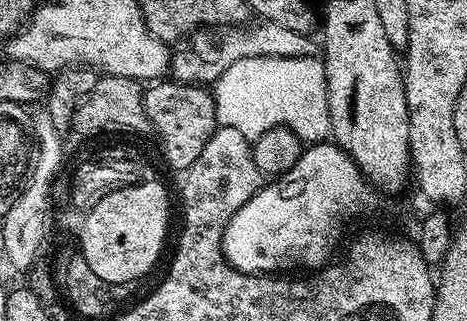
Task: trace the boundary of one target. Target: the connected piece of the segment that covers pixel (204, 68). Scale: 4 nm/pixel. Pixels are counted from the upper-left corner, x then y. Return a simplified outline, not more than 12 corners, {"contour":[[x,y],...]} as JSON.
{"contour":[[276,21],[199,29],[169,74],[212,85],[248,57],[314,57],[313,38]]}

